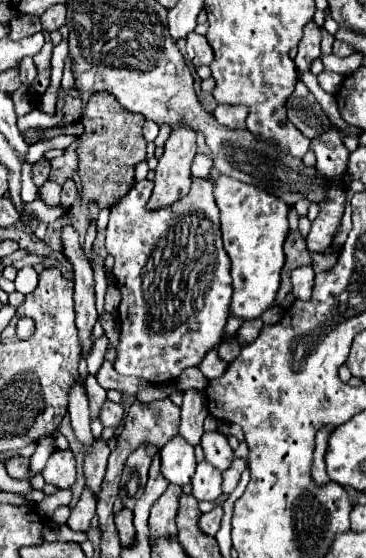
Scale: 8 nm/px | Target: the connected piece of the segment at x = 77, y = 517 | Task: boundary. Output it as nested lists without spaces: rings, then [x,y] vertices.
[[[84,486],[82,494],[80,494],[80,500],[72,508],[72,514],[68,518],[68,526],[72,530],[86,532],[90,528],[90,520],[92,520],[94,512],[96,512],[96,496],[94,496],[94,492],[88,486]]]

